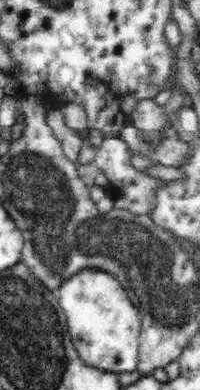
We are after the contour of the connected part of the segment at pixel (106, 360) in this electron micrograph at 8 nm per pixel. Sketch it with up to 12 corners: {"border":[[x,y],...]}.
{"border":[[78,271],[59,306],[86,365],[138,370],[140,313],[116,277]]}

